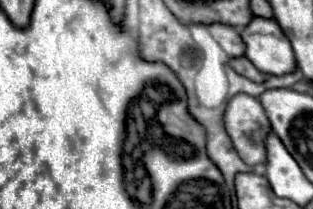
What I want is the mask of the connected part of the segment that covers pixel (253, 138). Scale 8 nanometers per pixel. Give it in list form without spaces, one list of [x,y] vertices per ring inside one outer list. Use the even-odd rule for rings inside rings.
[[[236,95],[226,107],[224,125],[244,163],[252,167],[266,163],[264,139],[270,133],[270,121],[256,97]]]

